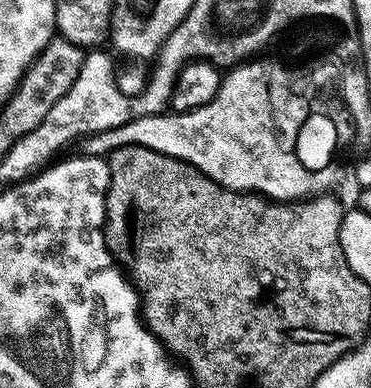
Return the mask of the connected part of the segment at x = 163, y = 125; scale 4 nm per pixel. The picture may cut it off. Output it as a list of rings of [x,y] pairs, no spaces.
[[[241,63],[222,76],[219,91],[211,103],[186,113],[166,111],[138,115],[123,123],[123,127],[85,134],[76,142],[75,148],[82,157],[108,158],[119,147],[147,147],[194,165],[223,187],[240,193],[259,193],[270,201],[305,199],[324,190],[321,188],[330,170],[307,170],[293,151],[284,153],[281,141],[273,145],[267,109],[265,92],[253,82],[253,73]]]

